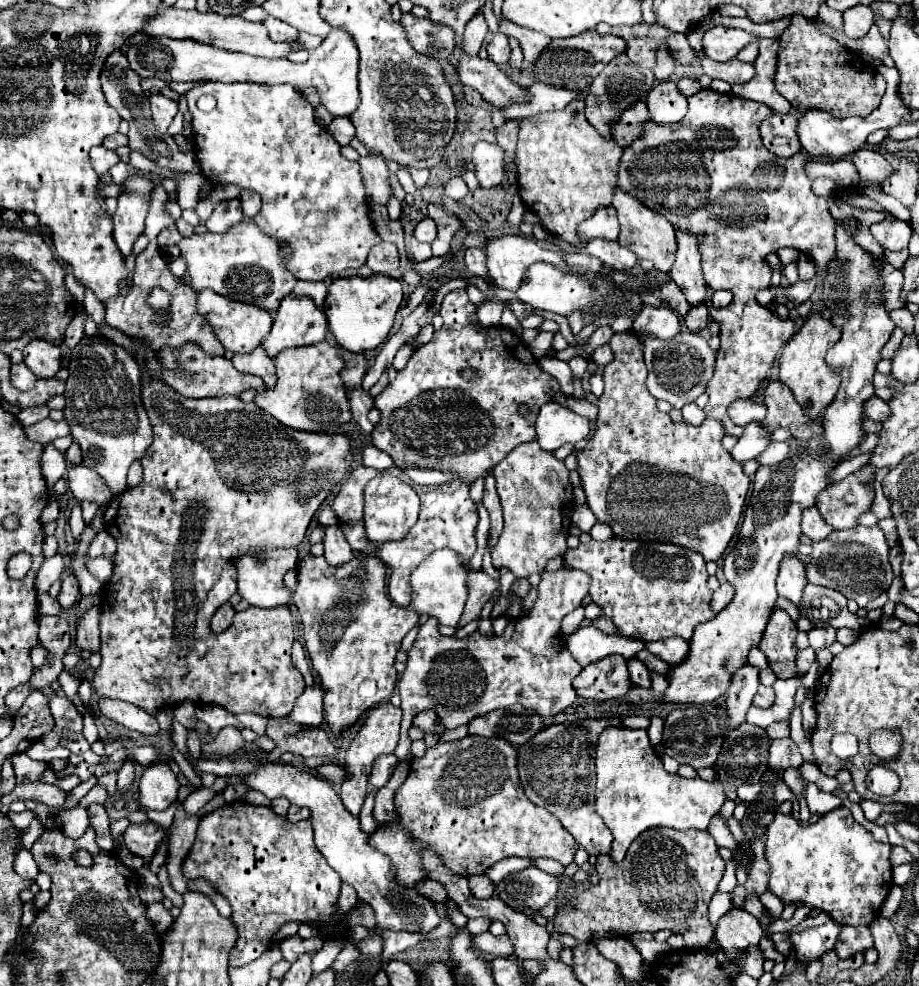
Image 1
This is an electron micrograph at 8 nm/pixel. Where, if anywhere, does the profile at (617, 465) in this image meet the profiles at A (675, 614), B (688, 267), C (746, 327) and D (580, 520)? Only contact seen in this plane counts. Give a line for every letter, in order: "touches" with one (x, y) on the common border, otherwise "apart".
A: touches (664, 541)
B: apart
C: touches (718, 420)
D: touches (592, 512)

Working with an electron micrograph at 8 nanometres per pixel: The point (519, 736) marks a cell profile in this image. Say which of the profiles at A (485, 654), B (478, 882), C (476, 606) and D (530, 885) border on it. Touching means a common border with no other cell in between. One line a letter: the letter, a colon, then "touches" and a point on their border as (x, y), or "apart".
A: touches (507, 708)
B: apart
C: apart
D: apart

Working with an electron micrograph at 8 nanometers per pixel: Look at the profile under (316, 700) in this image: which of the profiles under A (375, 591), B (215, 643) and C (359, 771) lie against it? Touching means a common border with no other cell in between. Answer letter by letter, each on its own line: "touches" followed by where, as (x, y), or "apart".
A: touches (323, 702)
B: touches (295, 701)
C: apart

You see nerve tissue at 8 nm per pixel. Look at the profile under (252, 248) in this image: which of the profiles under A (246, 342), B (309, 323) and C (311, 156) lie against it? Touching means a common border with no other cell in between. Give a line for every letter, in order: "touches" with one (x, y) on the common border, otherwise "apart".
A: touches (234, 299)
B: touches (282, 300)
C: touches (284, 266)

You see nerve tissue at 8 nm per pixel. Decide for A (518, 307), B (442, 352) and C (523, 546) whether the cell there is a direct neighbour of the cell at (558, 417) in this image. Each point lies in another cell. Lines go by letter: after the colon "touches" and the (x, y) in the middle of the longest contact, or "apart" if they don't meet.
A: apart
B: touches (536, 418)
C: touches (542, 448)

